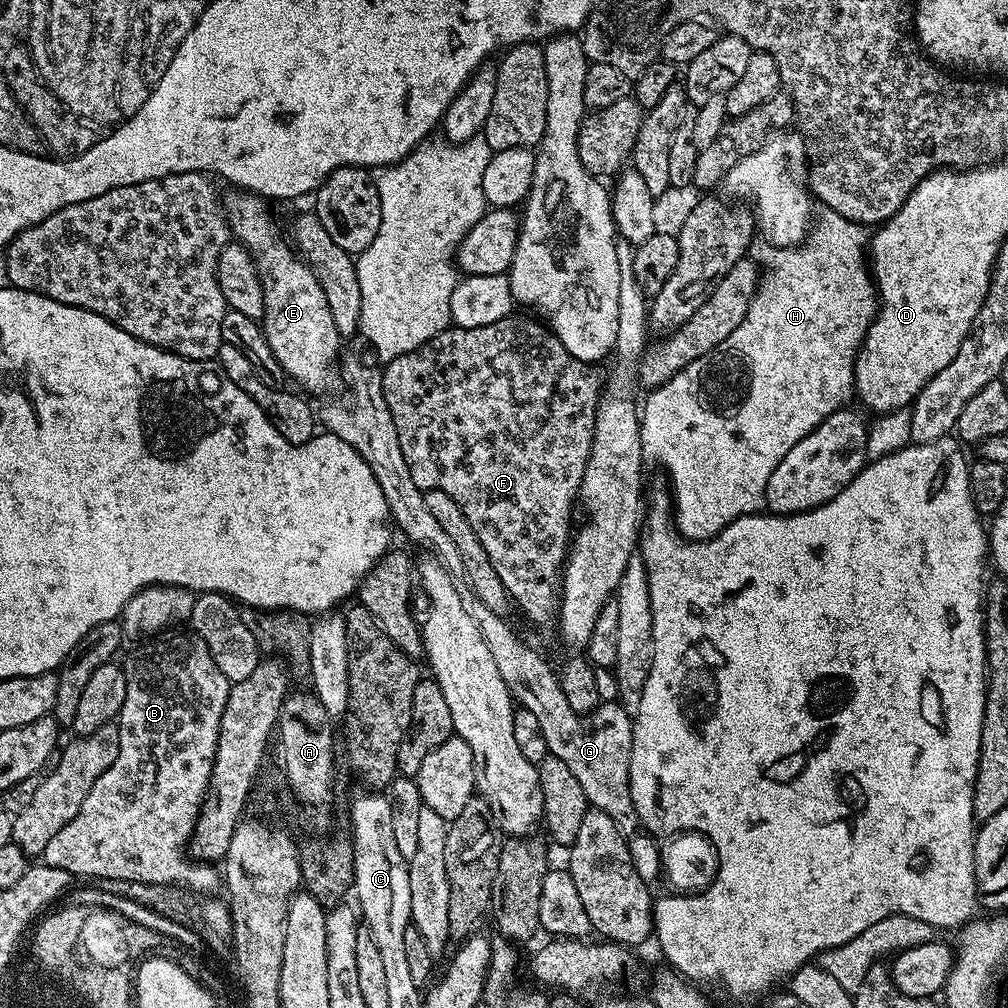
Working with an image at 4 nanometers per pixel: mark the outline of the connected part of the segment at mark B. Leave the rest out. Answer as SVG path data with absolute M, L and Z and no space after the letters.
M191 630L161 634L133 648L136 649L129 654L128 661L122 664L126 674L126 702L122 702L118 717L118 758L114 758L114 766L94 782L90 794L86 794L86 802L82 802L82 810L46 842L42 860L58 870L66 870L73 878L97 876L100 882L129 880L173 884L193 894L212 894L216 887L221 887L221 873L217 869L215 872L211 863L190 858L186 849L210 792L212 759L216 756L230 681L218 670L214 658L210 658L206 642Z

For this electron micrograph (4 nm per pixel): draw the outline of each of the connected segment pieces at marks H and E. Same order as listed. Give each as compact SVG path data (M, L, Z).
M831 210L821 211L818 219L813 223L809 233L805 236L802 243L797 244L795 248L777 248L776 245L767 242L761 243L761 248L757 247L754 252L754 259L764 273L760 277L760 283L754 294L754 298L750 302L750 306L746 310L746 318L742 318L742 322L738 326L738 330L734 330L734 334L730 334L730 338L726 338L726 342L719 344L714 350L710 350L710 354L706 354L702 358L698 358L694 362L690 362L690 366L686 366L681 372L676 372L664 384L659 384L656 388L651 389L647 393L648 401L642 404L640 412L640 441L642 442L642 450L644 451L645 461L661 464L668 471L667 483L670 485L670 495L674 501L674 523L681 536L688 542L708 542L713 536L717 536L723 528L730 526L740 516L755 516L765 507L764 491L766 490L766 482L770 482L770 474L774 474L774 466L778 466L778 462L782 462L782 458L786 458L786 454L794 446L798 446L798 442L802 442L802 438L806 438L806 434L813 432L816 427L827 416L839 412L841 408L849 403L848 399L853 399L854 389L856 386L856 354L860 351L860 345L864 342L864 336L868 333L868 328L872 325L872 321L876 319L876 310L878 307L878 297L876 295L876 286L870 271L869 261L866 259L866 249L870 244L870 232L863 224L855 224L852 220L847 220L842 214Z
M232 190L229 196L223 197L222 203L235 243L244 245L252 253L260 271L260 284L264 287L262 327L274 358L282 366L285 377L301 384L305 393L331 393L331 388L338 384L336 359L340 356L342 338L334 326L318 278L314 278L310 266L298 258L285 233L283 236L279 226L272 221L269 201L265 197Z

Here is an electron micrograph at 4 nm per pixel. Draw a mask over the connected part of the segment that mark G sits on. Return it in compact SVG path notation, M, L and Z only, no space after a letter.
M352 360L345 368L343 365L342 384L345 384L348 389L341 396L333 395L328 398L333 398L333 400L326 401L321 408L318 408L318 420L323 431L342 438L342 442L350 445L370 466L374 478L378 478L378 486L382 486L382 494L386 498L391 523L398 529L399 535L401 532L410 543L425 548L428 551L425 553L431 554L444 567L446 574L452 579L454 590L458 592L458 598L462 600L462 610L466 610L466 614L470 614L470 618L474 618L474 626L478 626L478 630L482 630L482 638L486 638L486 646L490 646L494 666L498 666L498 674L502 674L502 682L506 682L513 701L519 707L530 710L530 714L538 717L549 753L562 758L562 762L566 762L566 766L570 766L570 771L574 773L574 778L578 778L578 782L582 786L582 794L586 794L591 807L602 810L602 814L610 814L610 818L614 818L620 832L631 834L635 828L638 828L634 802L630 798L630 754L634 742L633 716L628 714L619 702L602 702L593 712L587 713L585 716L570 710L570 702L566 702L566 694L562 694L560 689L560 677L557 669L551 668L534 649L522 644L519 638L512 633L511 626L507 624L509 621L503 616L494 614L494 610L490 610L490 606L486 606L486 602L482 602L478 598L478 594L474 594L474 590L466 578L466 565L462 563L462 558L458 555L454 542L450 542L446 530L442 530L442 526L438 526L434 514L430 514L430 510L426 510L424 493L418 486L414 486L414 478L410 478L410 466L406 466L406 458L402 458L402 446L398 446L398 430L394 430L394 418L390 418L390 406L386 406L384 378L381 369L379 367L367 368L366 365Z

